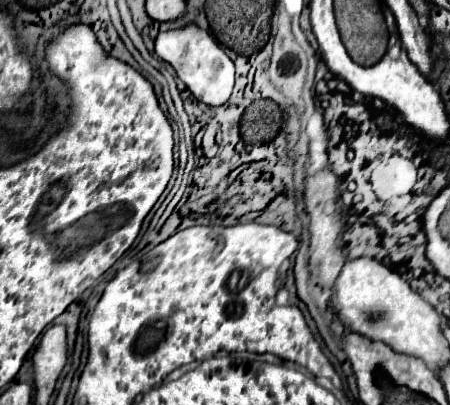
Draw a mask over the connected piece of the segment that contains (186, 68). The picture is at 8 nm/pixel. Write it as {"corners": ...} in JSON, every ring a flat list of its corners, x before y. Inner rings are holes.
{"corners":[[194,24,162,32,156,38,156,54,176,70,178,78,186,84,186,88,198,102,216,108,224,106,230,100,234,88,234,62,224,54,224,50,218,46,216,38,210,32]]}

